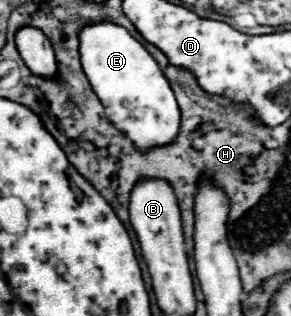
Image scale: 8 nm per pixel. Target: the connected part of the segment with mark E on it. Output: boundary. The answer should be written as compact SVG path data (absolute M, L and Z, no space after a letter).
M101 21L87 25L79 33L81 65L99 97L109 121L127 137L139 151L149 151L159 145L169 145L177 139L181 113L171 91L171 85L149 51L129 35L121 25Z

